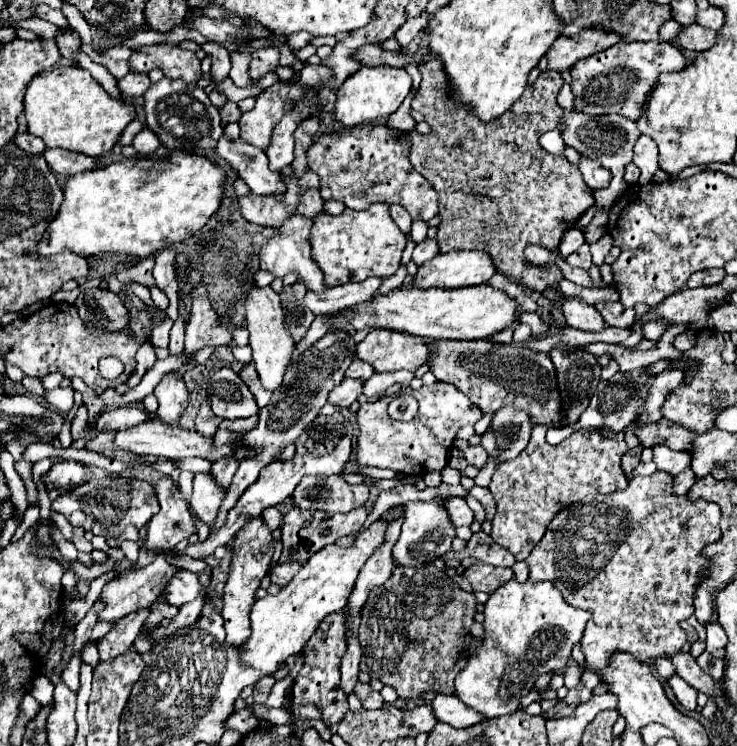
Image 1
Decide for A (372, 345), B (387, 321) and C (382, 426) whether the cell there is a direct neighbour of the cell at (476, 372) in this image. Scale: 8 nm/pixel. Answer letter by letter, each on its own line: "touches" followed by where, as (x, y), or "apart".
A: touches (432, 350)
B: touches (459, 339)
C: touches (463, 394)

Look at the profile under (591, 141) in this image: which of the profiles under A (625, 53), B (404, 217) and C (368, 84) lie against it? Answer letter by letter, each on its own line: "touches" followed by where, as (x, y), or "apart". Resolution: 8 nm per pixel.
A: touches (604, 114)
B: apart
C: apart

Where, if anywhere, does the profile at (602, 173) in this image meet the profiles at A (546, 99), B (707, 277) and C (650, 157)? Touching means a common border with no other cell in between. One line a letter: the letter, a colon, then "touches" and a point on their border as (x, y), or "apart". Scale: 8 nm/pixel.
A: touches (583, 178)
B: apart
C: apart

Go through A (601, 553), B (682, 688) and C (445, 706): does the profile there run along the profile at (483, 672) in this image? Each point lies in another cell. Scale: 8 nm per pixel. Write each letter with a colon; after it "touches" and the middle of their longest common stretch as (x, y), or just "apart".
A: touches (566, 602)
B: apart
C: touches (469, 706)

